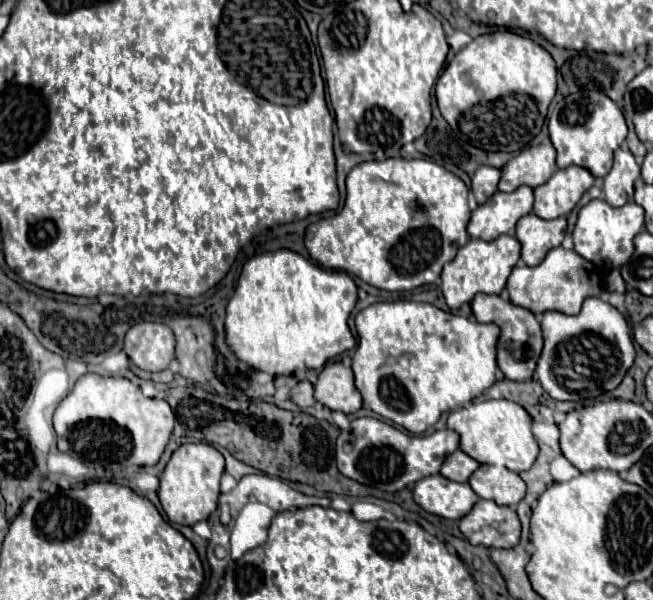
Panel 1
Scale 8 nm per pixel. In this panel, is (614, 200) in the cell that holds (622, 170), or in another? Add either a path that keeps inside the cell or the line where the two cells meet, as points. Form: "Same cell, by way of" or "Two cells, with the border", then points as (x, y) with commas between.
Same cell, by way of (615, 177), (612, 192)

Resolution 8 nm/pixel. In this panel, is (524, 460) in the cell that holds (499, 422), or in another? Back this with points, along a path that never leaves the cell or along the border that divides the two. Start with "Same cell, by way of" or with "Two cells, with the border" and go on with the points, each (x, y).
Same cell, by way of (506, 431)

